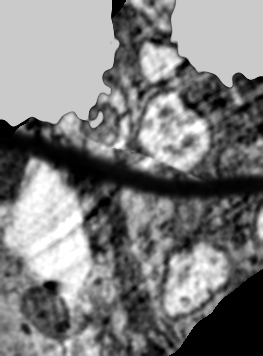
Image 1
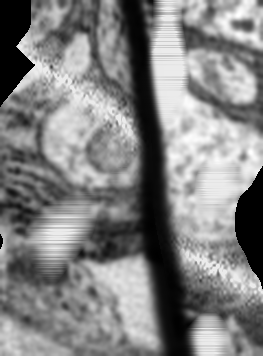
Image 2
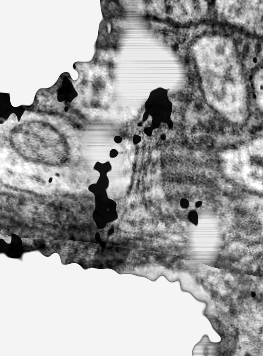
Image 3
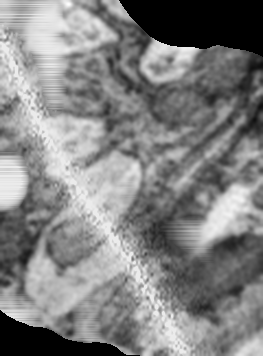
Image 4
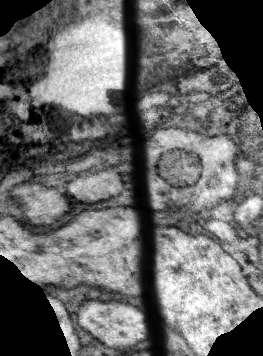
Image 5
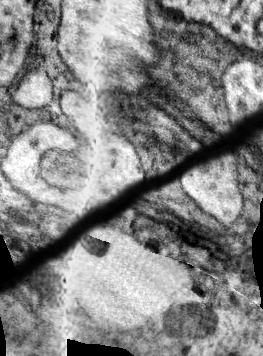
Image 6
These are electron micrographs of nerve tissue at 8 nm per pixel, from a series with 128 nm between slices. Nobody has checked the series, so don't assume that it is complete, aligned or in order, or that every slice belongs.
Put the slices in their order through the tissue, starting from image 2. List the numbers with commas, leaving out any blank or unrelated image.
2, 5, 6, 1, 3, 4

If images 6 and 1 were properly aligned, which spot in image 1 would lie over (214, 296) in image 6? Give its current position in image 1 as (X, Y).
(77, 317)

